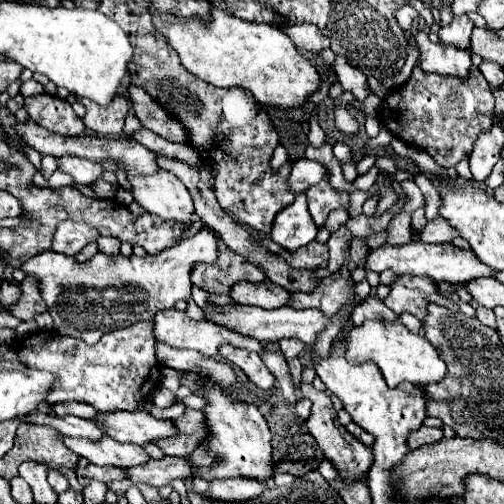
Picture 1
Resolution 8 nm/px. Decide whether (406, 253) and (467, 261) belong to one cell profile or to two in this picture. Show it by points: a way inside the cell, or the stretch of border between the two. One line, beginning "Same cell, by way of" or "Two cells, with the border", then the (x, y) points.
Same cell, by way of (423, 253)

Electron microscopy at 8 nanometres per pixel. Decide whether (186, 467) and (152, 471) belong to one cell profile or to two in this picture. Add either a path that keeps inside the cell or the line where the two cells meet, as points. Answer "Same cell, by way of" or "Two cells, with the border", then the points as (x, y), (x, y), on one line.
Same cell, by way of (169, 471)

